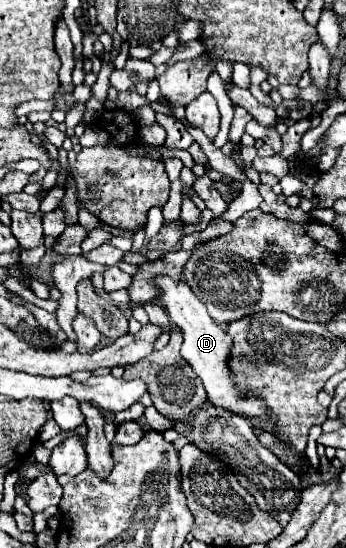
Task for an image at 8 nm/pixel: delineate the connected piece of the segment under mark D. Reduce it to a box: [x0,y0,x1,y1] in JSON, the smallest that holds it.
[152,275,270,435]

